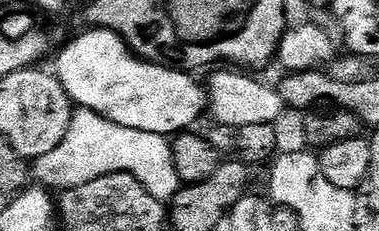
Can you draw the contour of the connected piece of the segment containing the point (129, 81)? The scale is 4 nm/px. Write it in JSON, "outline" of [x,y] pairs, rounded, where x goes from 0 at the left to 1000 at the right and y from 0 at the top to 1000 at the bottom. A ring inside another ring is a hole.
{"outline":[[[232,121],[224,143],[185,169],[148,234],[150,294],[145,320],[164,377],[190,429],[190,442],[216,476],[256,485],[256,494],[296,519],[309,541],[364,558],[375,571],[414,576],[451,593],[491,571],[551,463],[549,398],[512,346],[515,333],[470,294],[430,290],[369,255],[314,147],[272,121]]]}

